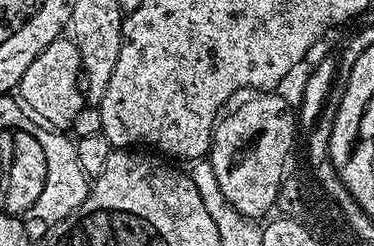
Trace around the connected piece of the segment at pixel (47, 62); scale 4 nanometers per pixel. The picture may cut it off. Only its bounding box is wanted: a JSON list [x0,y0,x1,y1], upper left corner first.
[17,38,85,130]

